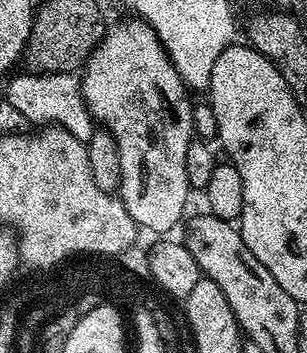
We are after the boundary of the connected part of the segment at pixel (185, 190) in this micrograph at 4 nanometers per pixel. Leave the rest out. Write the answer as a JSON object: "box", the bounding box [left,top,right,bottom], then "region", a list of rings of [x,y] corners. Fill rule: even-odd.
{"box":[80,18,193,234],"region":[[[140,18],[110,23],[97,48],[85,61],[80,73],[82,98],[94,121],[115,138],[119,150],[121,187],[119,198],[138,229],[169,234],[181,220],[191,189],[187,182],[187,146],[193,132],[193,108],[189,105],[190,89],[179,78],[165,48],[151,26]]]}

